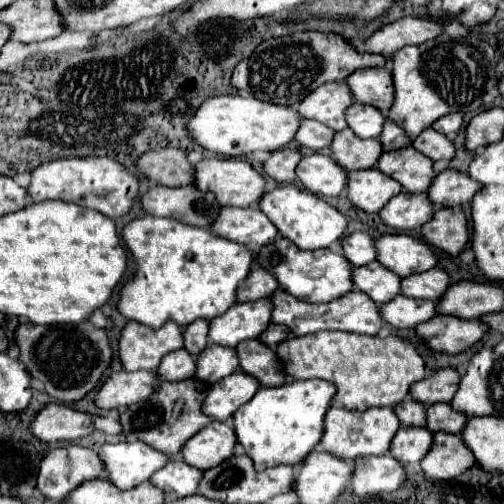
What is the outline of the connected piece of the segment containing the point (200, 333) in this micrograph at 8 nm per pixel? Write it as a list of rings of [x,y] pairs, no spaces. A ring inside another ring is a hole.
[[[196,320],[184,328],[184,348],[190,354],[198,354],[208,344],[208,320]]]

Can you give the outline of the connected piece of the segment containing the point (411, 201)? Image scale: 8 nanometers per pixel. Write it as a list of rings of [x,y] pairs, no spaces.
[[[400,192],[394,196],[382,210],[382,220],[396,230],[414,230],[424,226],[432,218],[434,206],[428,200],[428,194],[410,194]]]

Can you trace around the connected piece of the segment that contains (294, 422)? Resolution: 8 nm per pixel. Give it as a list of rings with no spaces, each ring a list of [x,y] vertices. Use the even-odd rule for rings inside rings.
[[[290,380],[276,388],[260,386],[250,402],[246,402],[234,414],[234,426],[238,444],[242,444],[246,456],[254,460],[256,470],[268,466],[304,462],[304,456],[316,448],[324,434],[324,416],[332,404],[336,386],[326,380]]]

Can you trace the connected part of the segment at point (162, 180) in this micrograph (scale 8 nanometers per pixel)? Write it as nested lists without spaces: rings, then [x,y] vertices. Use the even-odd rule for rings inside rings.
[[[180,148],[150,150],[138,158],[138,168],[150,180],[164,186],[180,186],[180,182],[194,182],[194,166]]]

